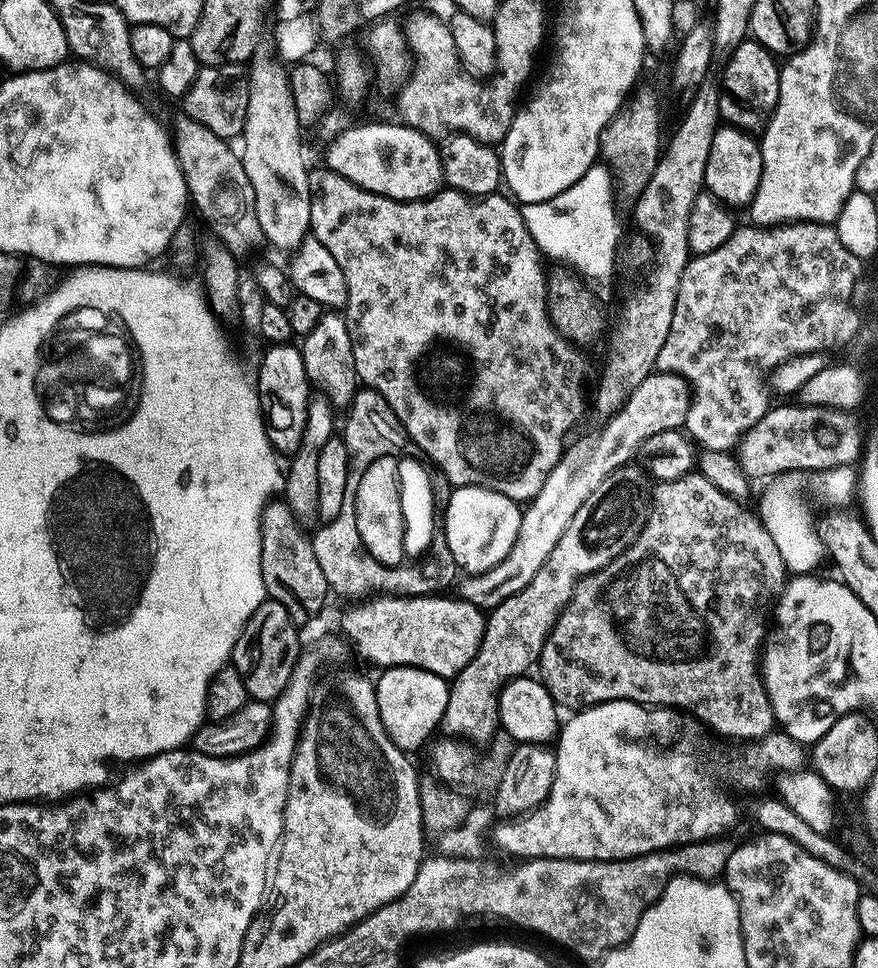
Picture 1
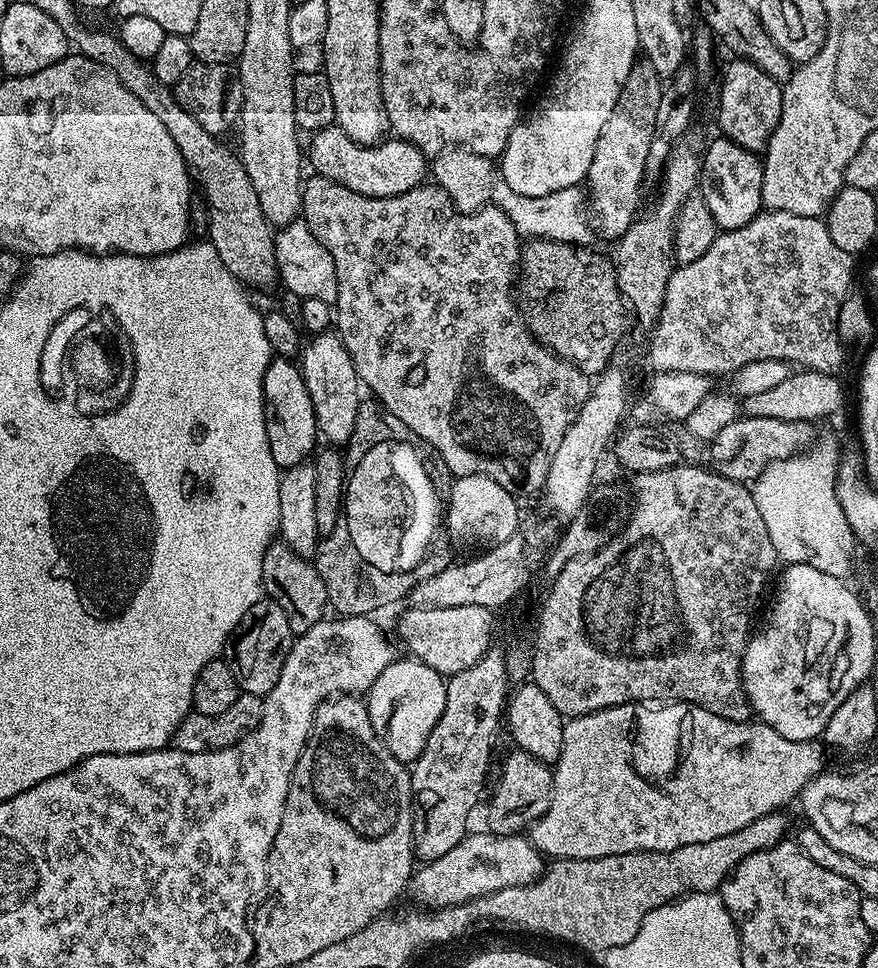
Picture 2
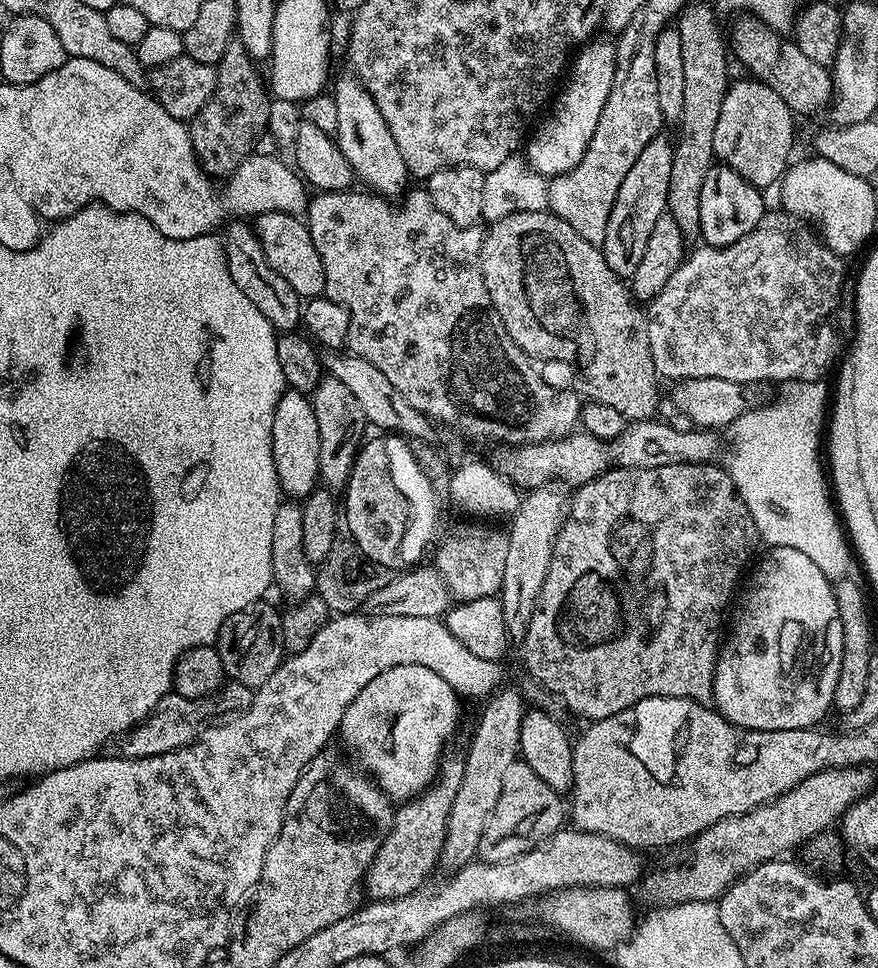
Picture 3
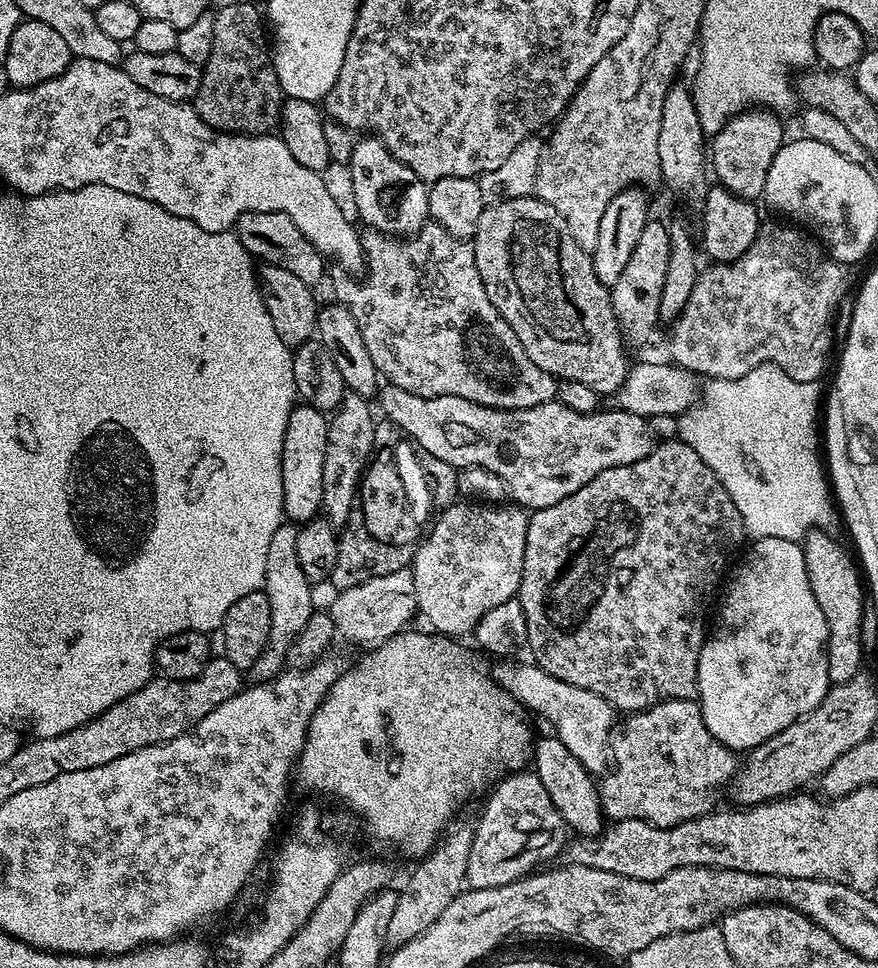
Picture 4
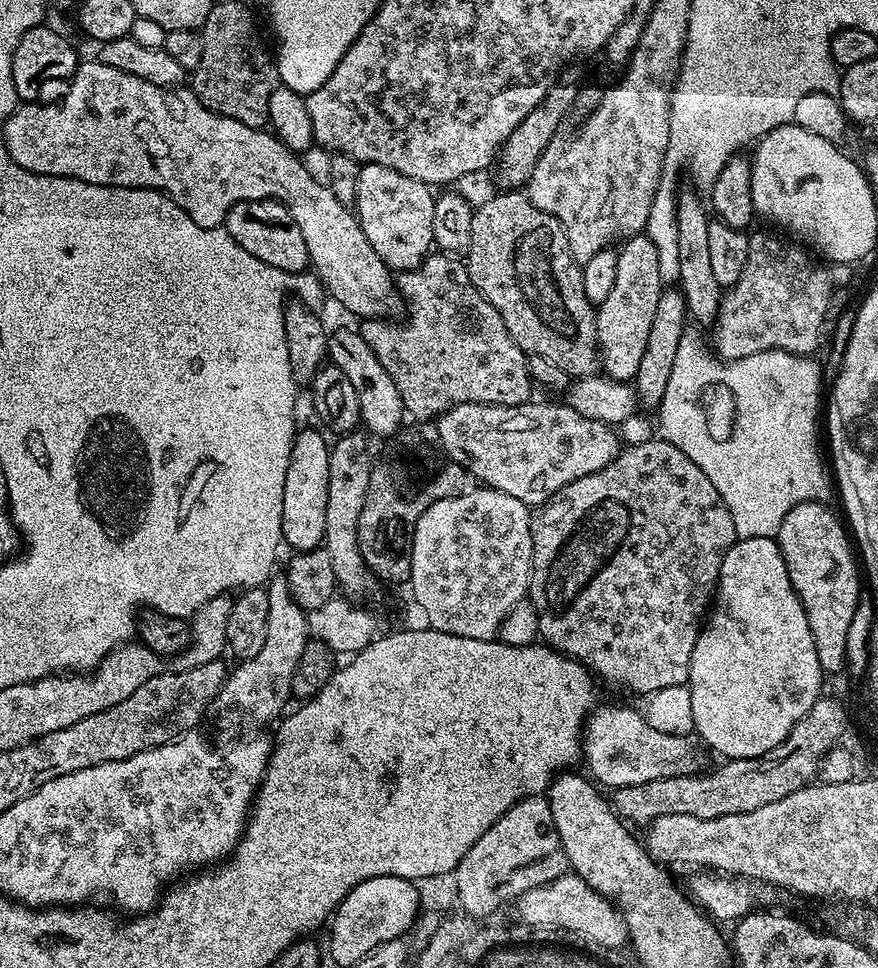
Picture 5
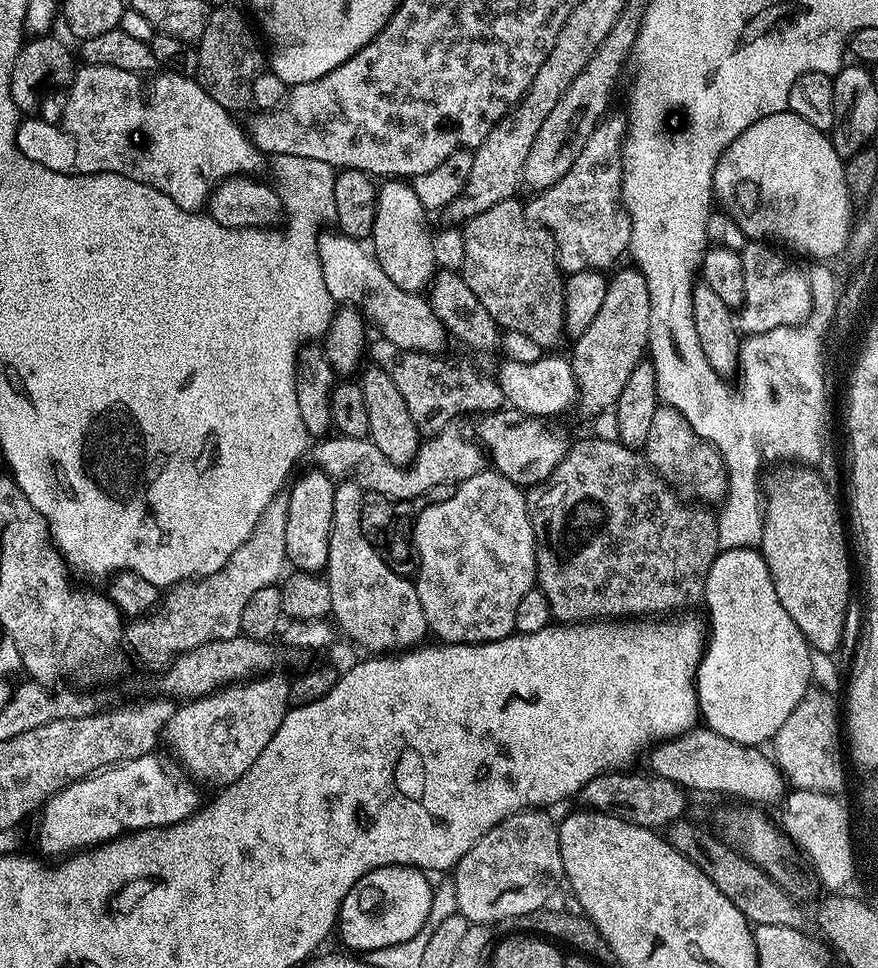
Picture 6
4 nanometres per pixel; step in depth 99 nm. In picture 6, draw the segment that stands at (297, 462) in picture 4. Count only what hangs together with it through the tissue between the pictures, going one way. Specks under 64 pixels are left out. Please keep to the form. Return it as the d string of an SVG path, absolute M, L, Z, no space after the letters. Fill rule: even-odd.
M311 470L305 476L297 475L291 481L292 493L287 493L286 518L287 563L298 572L323 573L330 554L330 526L334 518L334 480L321 470ZM297 479L297 480L296 480ZM296 480L296 481L295 481ZM293 564L293 565L292 565Z

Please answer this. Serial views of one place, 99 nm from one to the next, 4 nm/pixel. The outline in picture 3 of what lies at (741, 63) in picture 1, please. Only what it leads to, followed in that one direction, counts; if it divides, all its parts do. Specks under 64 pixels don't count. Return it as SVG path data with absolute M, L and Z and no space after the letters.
M755 78L747 79L733 79L726 98L722 98L722 111L714 129L714 157L738 170L738 174L756 188L775 189L793 159L797 117L768 84Z

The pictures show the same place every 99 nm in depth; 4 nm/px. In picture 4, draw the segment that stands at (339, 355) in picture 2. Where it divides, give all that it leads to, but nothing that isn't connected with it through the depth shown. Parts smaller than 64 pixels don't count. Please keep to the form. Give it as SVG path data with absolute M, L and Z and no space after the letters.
M345 395L339 408L331 413L326 434L326 458L322 461L322 509L333 528L340 530L357 507L360 482L365 468L374 455L374 428L376 420L363 396Z

